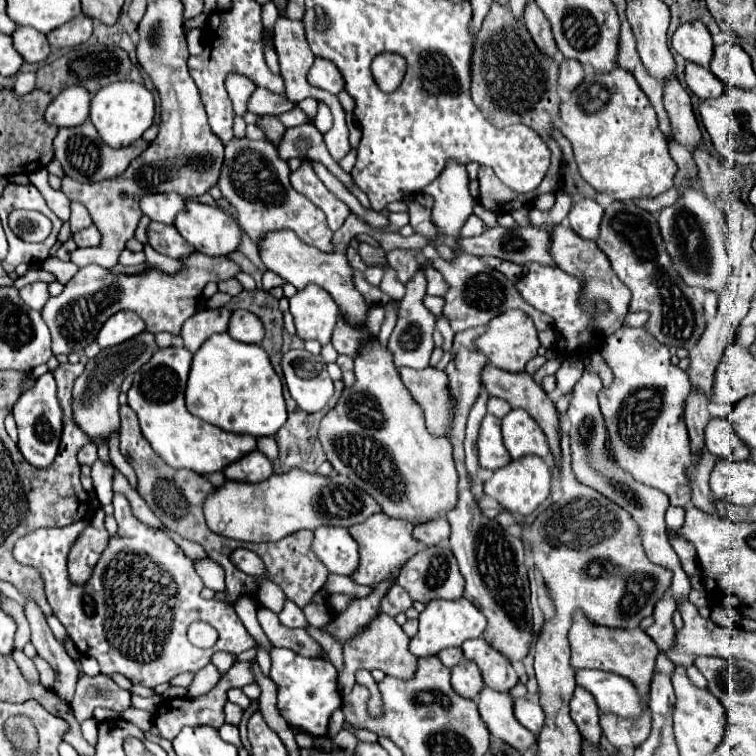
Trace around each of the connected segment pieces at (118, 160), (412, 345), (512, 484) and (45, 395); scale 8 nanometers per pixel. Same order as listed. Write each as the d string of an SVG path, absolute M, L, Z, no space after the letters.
M85 122L75 128L59 128L59 134L55 136L53 146L55 146L55 158L61 162L67 176L71 176L79 182L101 182L101 180L115 178L115 176L123 174L127 170L129 162L133 158L137 158L147 148L147 142L143 138L139 138L133 144L115 150L115 148L109 148L99 138L99 134L91 122Z
M419 268L415 272L415 276L405 284L407 286L407 294L399 304L399 318L397 324L391 332L389 338L389 350L393 354L395 366L409 366L409 368L427 368L429 366L429 358L433 352L433 330L435 330L435 316L421 304L421 298L425 296L425 286L427 286L427 278L423 278L423 268Z
M531 454L531 456L511 460L507 466L495 470L493 476L483 484L483 492L485 496L495 498L505 510L519 516L529 516L549 496L549 482L551 482L549 464L543 458Z
M51 372L43 374L37 378L35 388L27 390L17 404L13 406L13 418L17 422L19 428L19 450L25 456L25 460L29 464L33 464L35 468L45 468L49 466L59 450L59 442L61 442L61 434L63 434L63 410L57 398L57 386L55 386L55 378Z

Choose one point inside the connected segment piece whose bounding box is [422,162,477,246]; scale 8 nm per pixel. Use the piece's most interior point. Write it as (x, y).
(453, 203)

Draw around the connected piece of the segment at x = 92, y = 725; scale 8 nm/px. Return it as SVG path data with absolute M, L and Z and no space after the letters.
M92 716L80 724L84 738L92 745L96 746L97 743L97 721Z

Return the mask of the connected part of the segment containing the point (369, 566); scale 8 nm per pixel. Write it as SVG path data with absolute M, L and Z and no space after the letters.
M375 514L367 522L351 526L349 534L359 544L359 566L351 574L351 580L355 584L375 586L375 582L383 582L387 574L395 574L395 570L401 570L401 566L423 548L423 544L413 536L413 528L413 522L387 518L387 514Z

